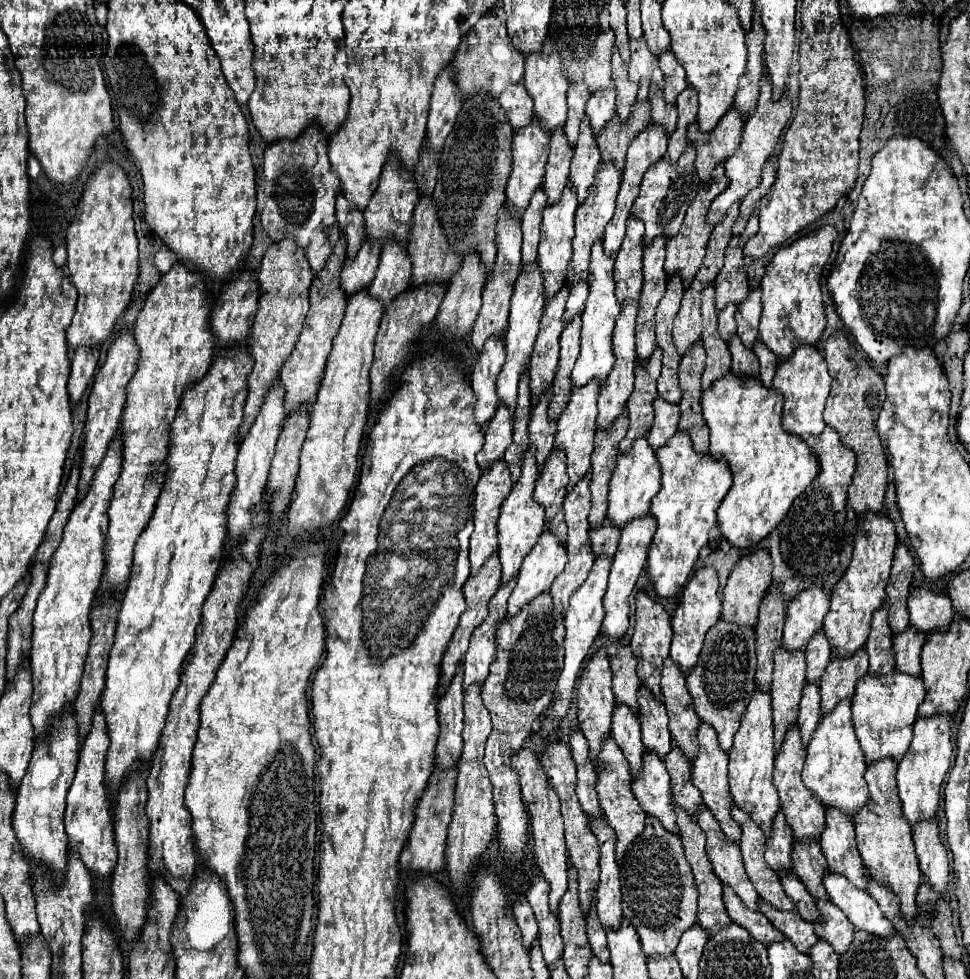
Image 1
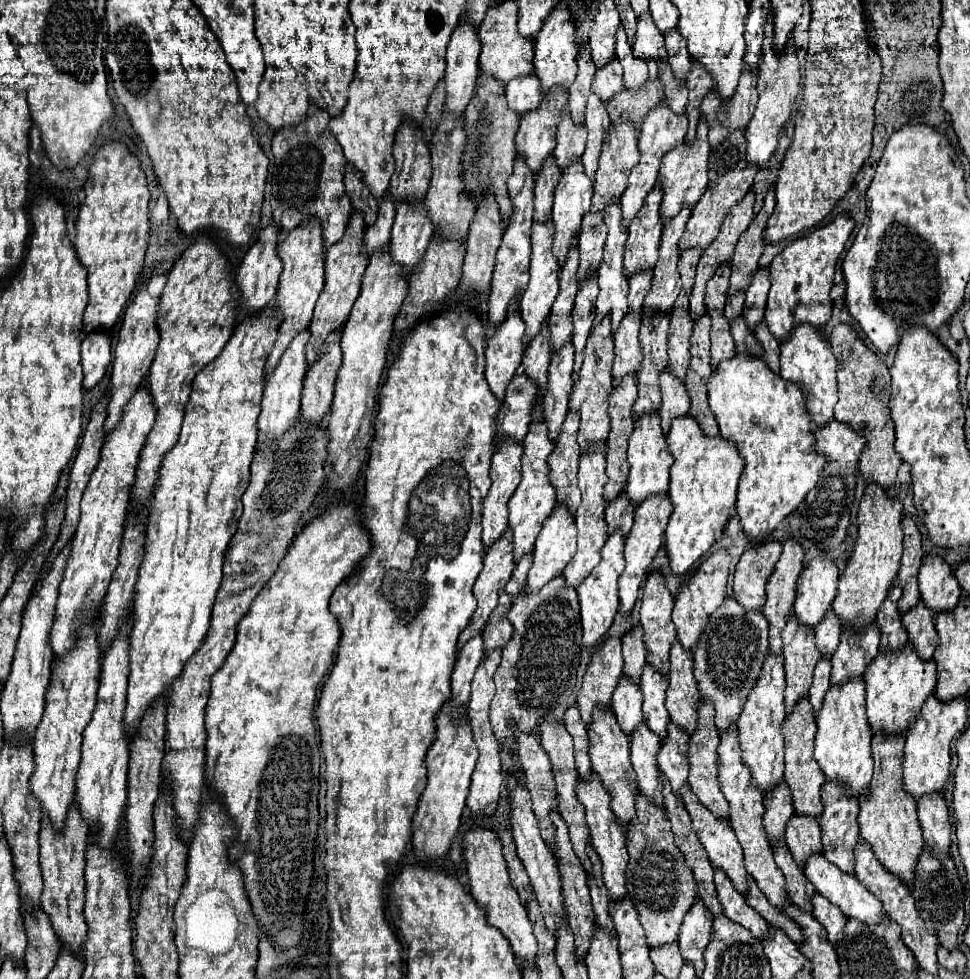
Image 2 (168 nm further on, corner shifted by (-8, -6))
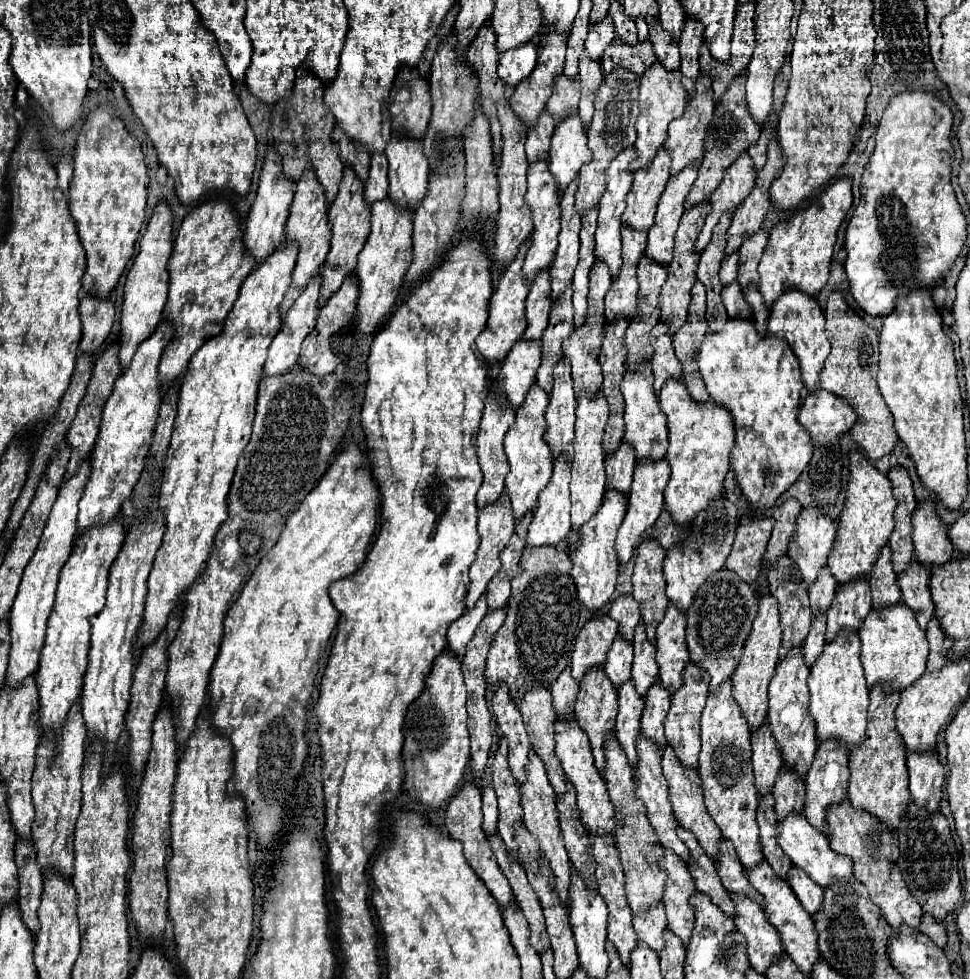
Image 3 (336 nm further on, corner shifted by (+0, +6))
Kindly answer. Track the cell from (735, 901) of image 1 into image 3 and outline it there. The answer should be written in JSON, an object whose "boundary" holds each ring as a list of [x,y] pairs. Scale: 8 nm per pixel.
{"boundary":[[[677,828],[677,834],[681,836],[681,840],[687,844],[691,856],[693,856],[693,862],[689,862],[689,870],[691,870],[691,876],[695,880],[695,886],[701,894],[707,894],[713,904],[717,904],[725,914],[729,914],[733,918],[737,906],[735,902],[731,900],[729,896],[729,890],[721,884],[721,880],[717,878],[717,868],[715,868],[715,862],[705,854],[705,850],[701,850],[699,842],[695,840],[695,836],[685,830],[685,828]]]}

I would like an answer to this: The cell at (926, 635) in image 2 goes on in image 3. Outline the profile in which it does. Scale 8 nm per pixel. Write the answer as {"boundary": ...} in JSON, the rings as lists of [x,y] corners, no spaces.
{"boundary":[[[911,562],[911,566],[901,576],[897,576],[897,584],[903,594],[903,604],[917,614],[917,622],[921,630],[927,630],[927,624],[935,612],[935,606],[929,594],[927,568],[921,568],[921,564]]]}

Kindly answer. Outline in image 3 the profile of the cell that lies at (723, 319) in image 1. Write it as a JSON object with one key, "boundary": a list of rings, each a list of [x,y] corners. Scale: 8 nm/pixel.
{"boundary":[[[733,254],[733,258],[725,258],[719,270],[719,280],[723,286],[729,286],[731,282],[735,282],[737,278],[737,264],[739,264],[739,256]]]}

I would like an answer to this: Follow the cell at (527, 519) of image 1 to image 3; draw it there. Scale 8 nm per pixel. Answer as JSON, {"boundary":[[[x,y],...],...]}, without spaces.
{"boundary":[[[533,386],[523,402],[523,406],[517,410],[515,424],[509,428],[505,436],[505,454],[511,466],[511,472],[505,478],[505,494],[511,498],[513,516],[515,520],[523,518],[527,512],[535,510],[537,498],[541,490],[551,480],[553,472],[553,458],[551,450],[543,440],[545,434],[545,410],[549,406],[549,394],[545,394],[539,386]]]}

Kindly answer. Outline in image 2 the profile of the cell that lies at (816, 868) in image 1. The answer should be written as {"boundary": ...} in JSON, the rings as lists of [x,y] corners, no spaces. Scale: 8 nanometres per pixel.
{"boundary":[[[791,816],[785,826],[785,842],[793,854],[793,858],[803,866],[803,862],[821,852],[821,830],[819,822],[813,816]]]}

